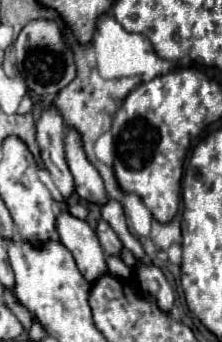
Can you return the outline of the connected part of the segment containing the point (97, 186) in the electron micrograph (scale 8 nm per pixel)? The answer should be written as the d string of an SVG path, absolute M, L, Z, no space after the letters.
M71 126L65 128L65 158L67 158L69 170L75 178L77 194L89 202L103 204L107 200L103 180L101 180L97 168L87 160L83 142L79 142L79 134L75 134L75 130L71 130Z

